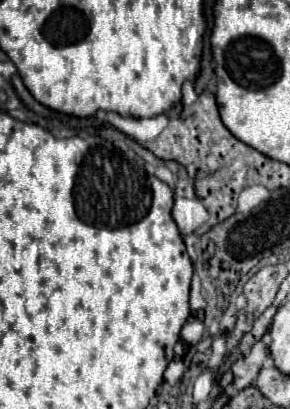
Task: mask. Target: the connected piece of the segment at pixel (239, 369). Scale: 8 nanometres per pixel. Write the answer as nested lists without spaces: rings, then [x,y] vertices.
[[[259,340],[259,342],[251,348],[249,356],[245,356],[245,358],[241,358],[241,360],[237,360],[237,362],[233,364],[233,368],[231,368],[233,374],[235,374],[233,384],[235,384],[239,390],[251,386],[251,384],[257,380],[257,374],[259,374],[259,370],[263,368],[267,356],[269,356],[269,348],[267,348],[267,344],[265,344],[263,340]]]

